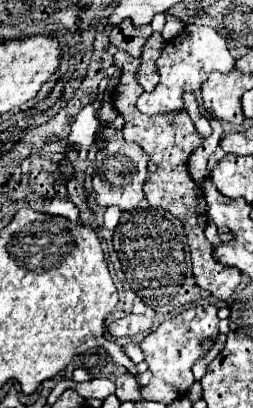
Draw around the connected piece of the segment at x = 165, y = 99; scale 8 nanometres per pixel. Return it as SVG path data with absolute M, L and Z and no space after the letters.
M187 25L173 41L165 43L165 49L157 61L159 71L159 83L151 93L143 93L137 101L138 107L143 107L145 113L167 113L167 111L179 111L183 109L181 93L197 91L201 83L207 79L211 71L229 73L235 67L235 59L229 53L227 41L209 25Z

